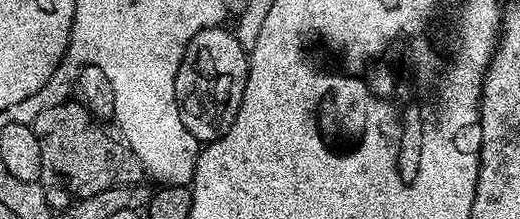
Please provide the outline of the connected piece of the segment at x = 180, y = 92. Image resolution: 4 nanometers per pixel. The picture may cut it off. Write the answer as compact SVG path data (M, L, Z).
M213 27L189 41L179 72L175 76L176 107L179 118L199 144L219 139L229 130L238 114L249 71L248 51L239 44L236 33L226 27Z

